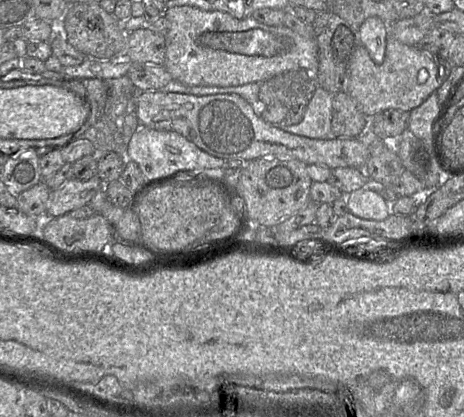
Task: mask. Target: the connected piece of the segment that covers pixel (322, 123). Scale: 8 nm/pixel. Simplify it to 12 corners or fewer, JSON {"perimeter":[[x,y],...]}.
{"perimeter":[[317,87],[295,125],[272,124],[287,133],[329,139],[332,94]]}

